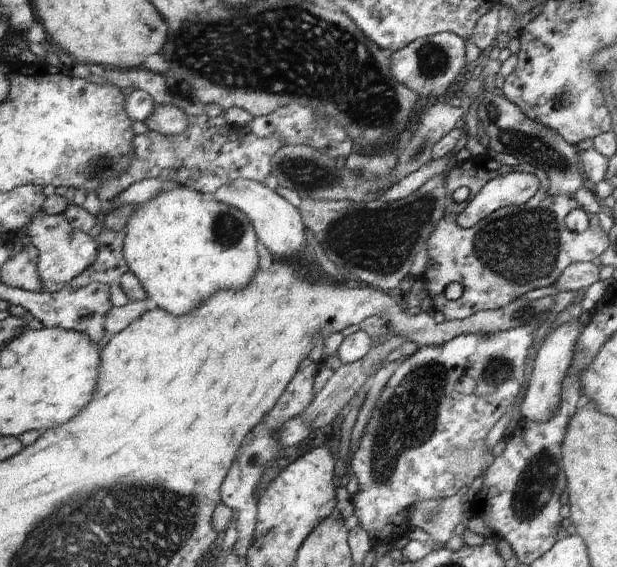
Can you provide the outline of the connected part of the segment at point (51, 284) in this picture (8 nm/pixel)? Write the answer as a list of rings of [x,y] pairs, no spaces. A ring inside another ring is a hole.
[[[42,211],[27,231],[32,243],[40,250],[39,272],[46,283],[46,292],[56,292],[68,286],[99,259],[100,242],[92,235],[75,229],[70,214],[53,216]]]

